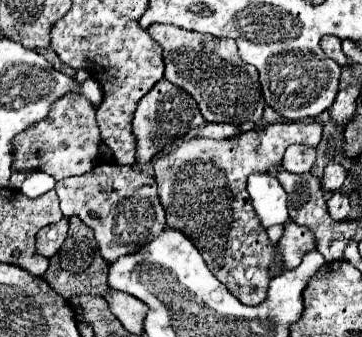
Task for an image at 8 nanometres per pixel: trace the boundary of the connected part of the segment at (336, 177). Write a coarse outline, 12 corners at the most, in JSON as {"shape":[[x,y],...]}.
{"shape":[[329,163],[323,171],[321,185],[335,191],[345,181],[345,167]]}

